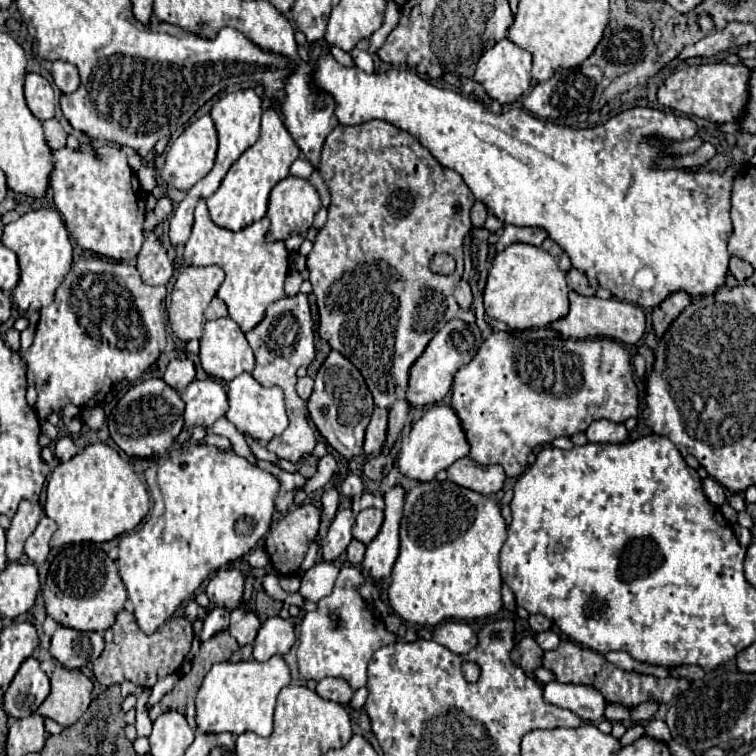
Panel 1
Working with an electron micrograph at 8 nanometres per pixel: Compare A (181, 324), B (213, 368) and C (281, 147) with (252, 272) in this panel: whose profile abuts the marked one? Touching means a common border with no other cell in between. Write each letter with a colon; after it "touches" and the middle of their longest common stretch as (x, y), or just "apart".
A: touches (211, 264)
B: touches (237, 324)
C: touches (226, 227)

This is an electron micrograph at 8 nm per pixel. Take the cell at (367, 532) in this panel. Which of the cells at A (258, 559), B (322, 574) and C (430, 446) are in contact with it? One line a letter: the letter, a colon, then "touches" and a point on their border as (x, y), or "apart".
A: apart
B: apart
C: apart

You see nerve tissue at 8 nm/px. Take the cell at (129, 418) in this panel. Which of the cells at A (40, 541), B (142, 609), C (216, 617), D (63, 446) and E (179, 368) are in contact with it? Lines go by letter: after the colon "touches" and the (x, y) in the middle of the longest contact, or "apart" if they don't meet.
A: apart
B: touches (164, 453)
C: apart
D: apart
E: touches (171, 386)

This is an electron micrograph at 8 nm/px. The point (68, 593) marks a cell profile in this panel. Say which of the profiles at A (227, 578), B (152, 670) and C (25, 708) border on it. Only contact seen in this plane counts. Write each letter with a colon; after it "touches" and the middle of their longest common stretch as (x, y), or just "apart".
A: apart
B: touches (114, 620)
C: apart

